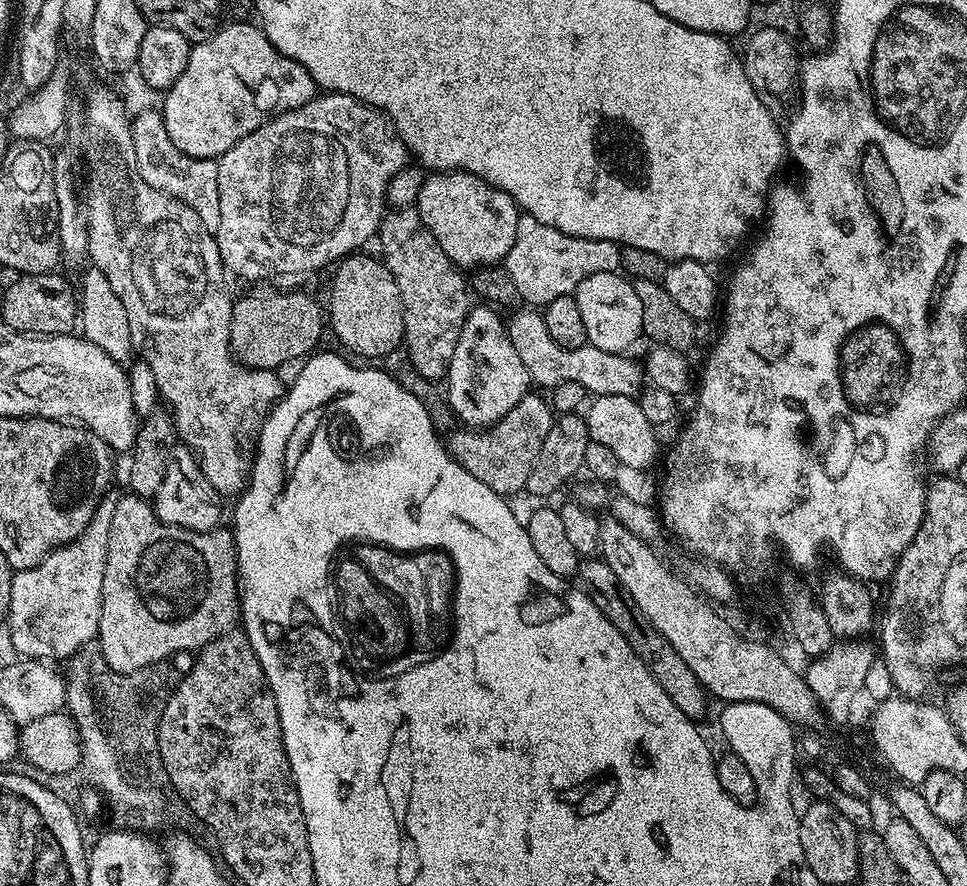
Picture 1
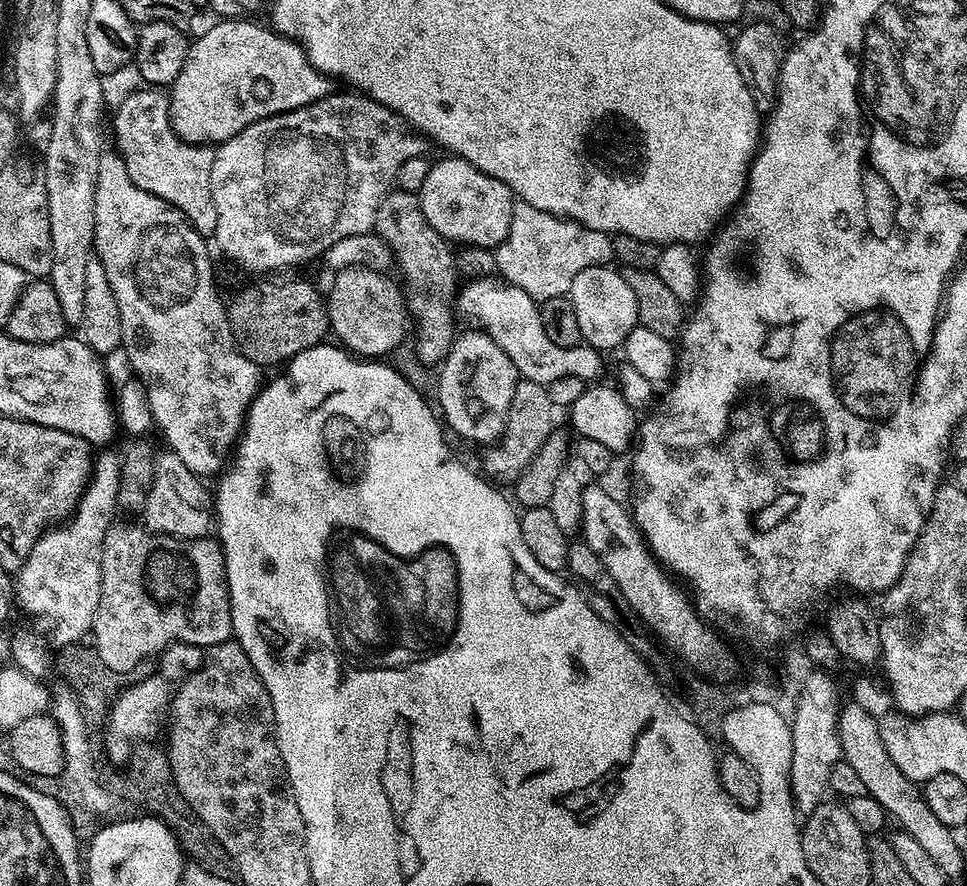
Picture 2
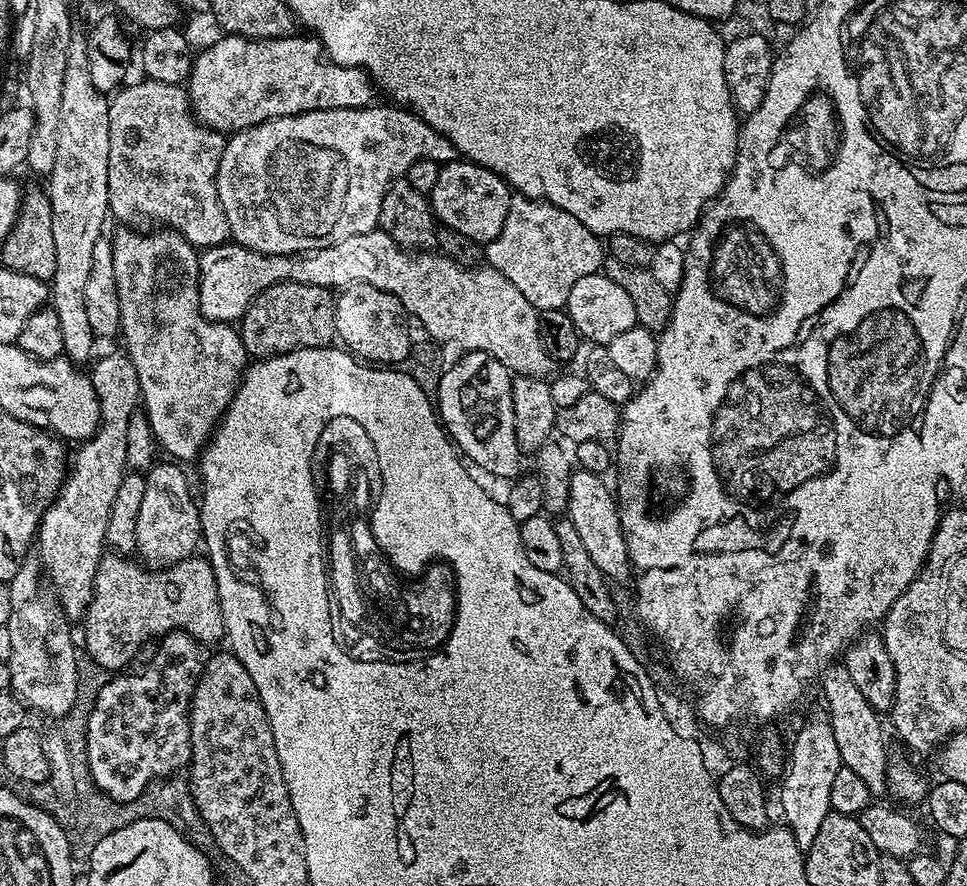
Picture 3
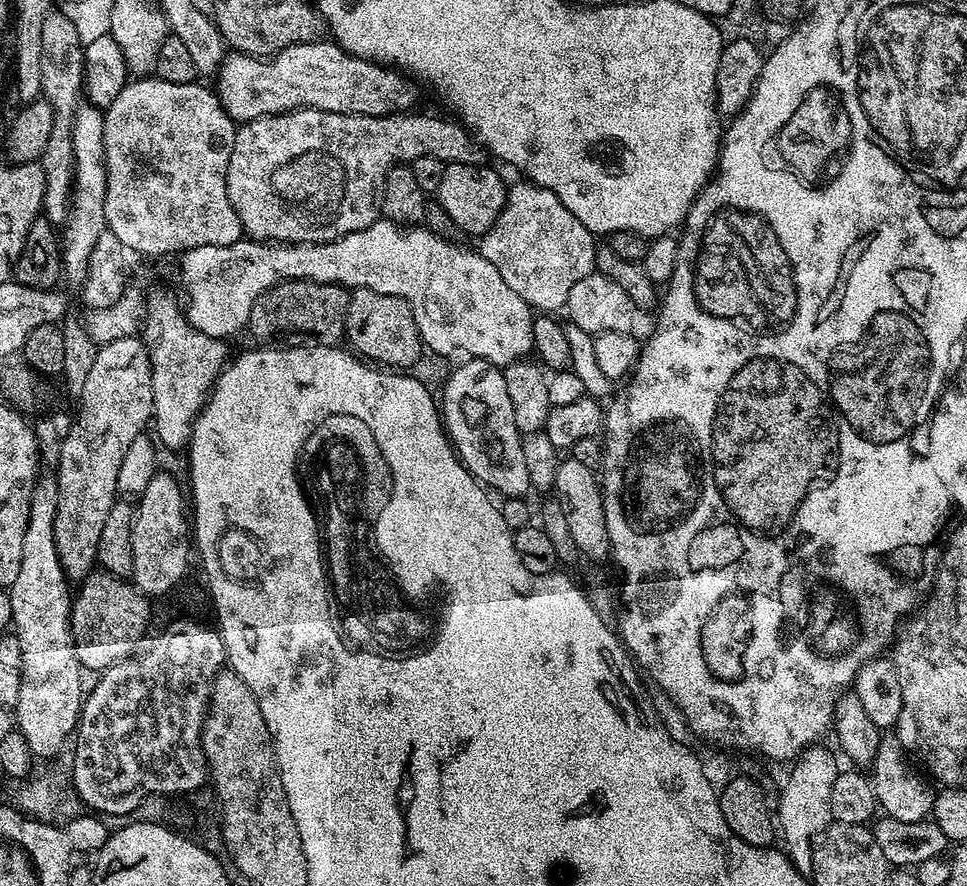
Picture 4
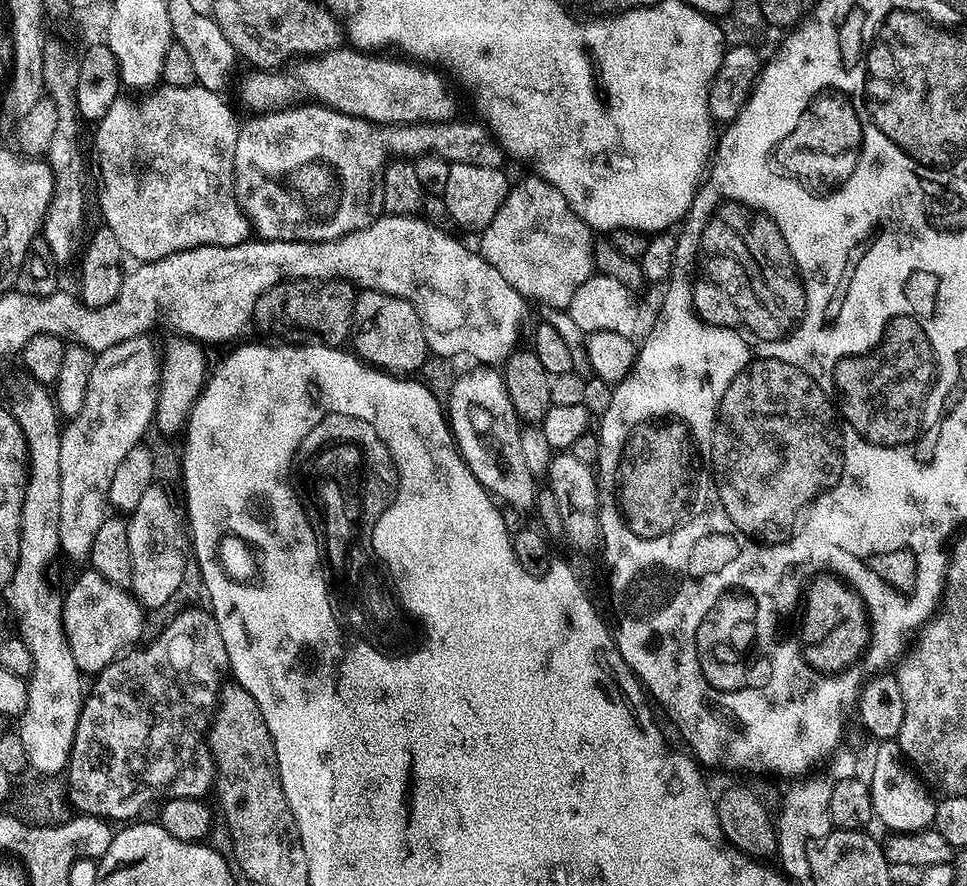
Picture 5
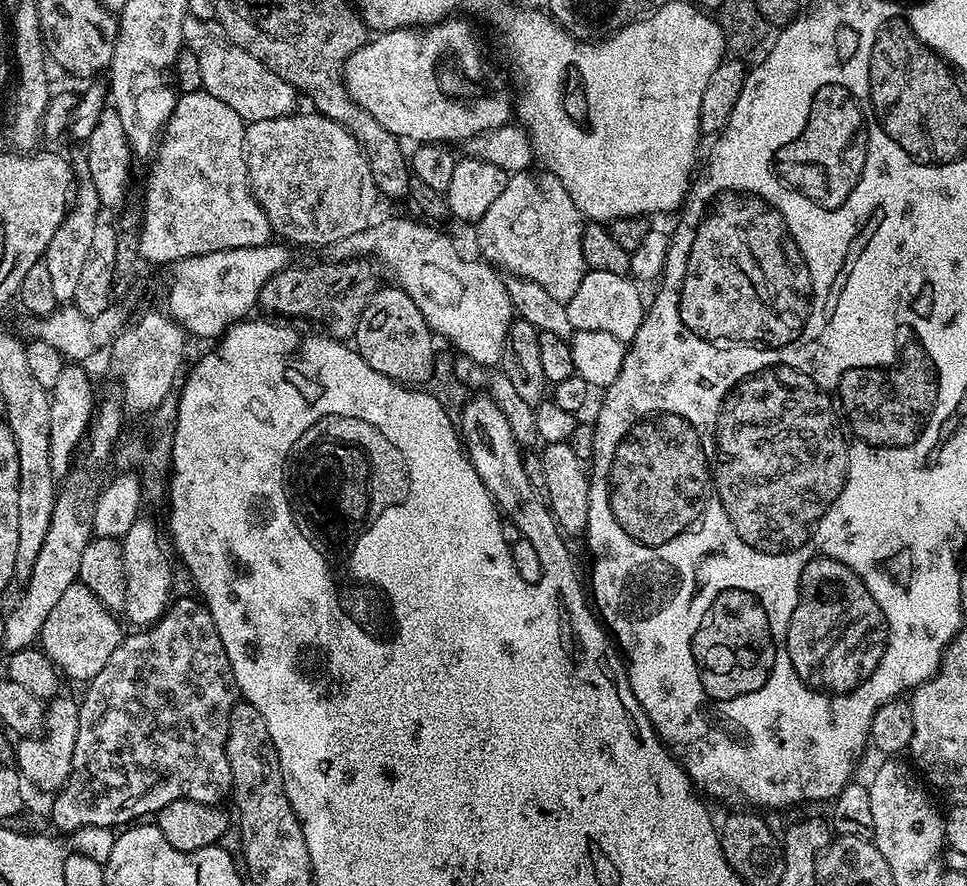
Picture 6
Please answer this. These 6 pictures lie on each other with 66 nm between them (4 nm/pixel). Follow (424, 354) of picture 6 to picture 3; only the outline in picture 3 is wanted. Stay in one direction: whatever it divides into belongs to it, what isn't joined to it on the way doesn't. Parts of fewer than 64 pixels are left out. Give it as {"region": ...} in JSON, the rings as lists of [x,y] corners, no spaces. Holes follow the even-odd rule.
{"region":[[[351,284],[336,296],[336,334],[339,343],[353,356],[376,366],[400,366],[414,347],[408,333],[409,317],[402,302],[386,290],[369,284]]]}

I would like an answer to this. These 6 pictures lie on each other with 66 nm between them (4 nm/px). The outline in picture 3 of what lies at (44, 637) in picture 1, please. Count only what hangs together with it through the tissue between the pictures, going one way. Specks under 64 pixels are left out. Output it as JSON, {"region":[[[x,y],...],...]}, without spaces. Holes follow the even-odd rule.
{"region":[[[127,355],[104,356],[98,360],[91,365],[90,377],[100,403],[100,426],[77,447],[80,449],[76,453],[71,453],[70,471],[64,477],[64,485],[44,511],[38,529],[38,559],[43,575],[72,622],[83,617],[92,601],[98,562],[106,552],[104,539],[106,522],[110,522],[110,506],[114,506],[114,494],[118,494],[118,486],[122,486],[128,468],[128,420],[141,403],[138,374]]]}

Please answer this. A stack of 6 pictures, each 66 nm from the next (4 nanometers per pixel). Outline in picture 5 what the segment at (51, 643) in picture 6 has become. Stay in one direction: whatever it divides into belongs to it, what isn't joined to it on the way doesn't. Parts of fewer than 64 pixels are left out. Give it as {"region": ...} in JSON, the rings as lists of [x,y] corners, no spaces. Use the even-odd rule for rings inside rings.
{"region":[[[85,570],[76,581],[68,588],[68,593],[64,592],[62,599],[62,626],[64,634],[68,639],[70,654],[74,654],[74,662],[80,667],[81,673],[98,674],[110,661],[116,659],[129,646],[135,645],[140,636],[140,631],[144,628],[144,616],[141,605],[136,597],[129,594],[125,589],[118,588],[114,584],[106,582],[97,572]]]}

